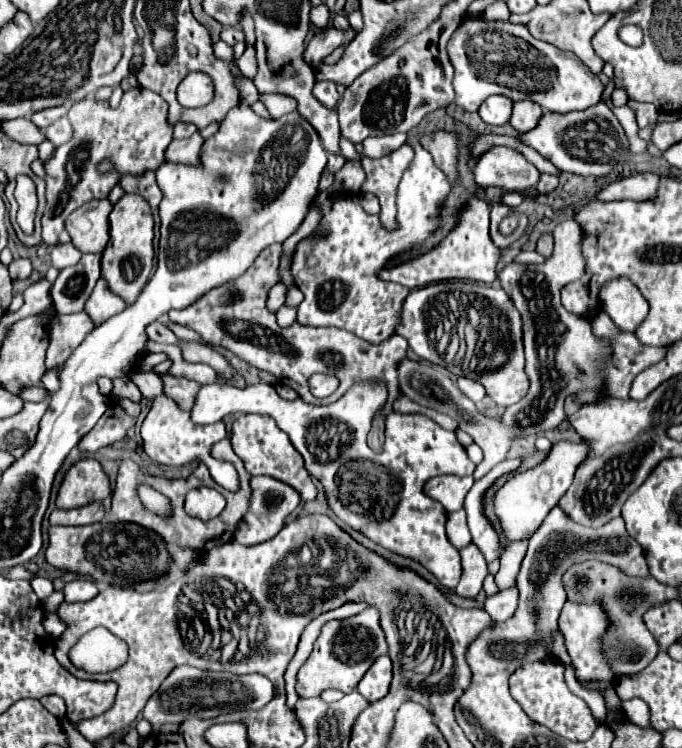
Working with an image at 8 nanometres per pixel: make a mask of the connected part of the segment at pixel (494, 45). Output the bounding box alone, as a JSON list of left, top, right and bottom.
[448,14,604,112]

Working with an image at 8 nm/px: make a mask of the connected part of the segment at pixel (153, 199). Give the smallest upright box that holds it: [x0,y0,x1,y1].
[118,170,162,208]

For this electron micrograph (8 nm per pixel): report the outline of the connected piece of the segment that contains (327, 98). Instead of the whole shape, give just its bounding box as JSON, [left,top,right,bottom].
[314,82,338,108]

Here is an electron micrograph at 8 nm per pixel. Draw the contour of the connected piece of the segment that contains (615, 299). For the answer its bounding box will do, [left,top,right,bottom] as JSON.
[606,276,648,332]

